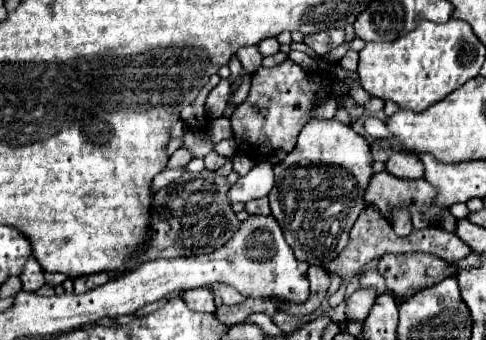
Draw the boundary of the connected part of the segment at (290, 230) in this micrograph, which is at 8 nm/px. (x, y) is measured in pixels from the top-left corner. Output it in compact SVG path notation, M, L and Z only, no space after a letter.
M311 120L299 134L297 146L281 164L273 166L275 172L275 188L269 194L273 218L279 222L283 236L295 256L307 264L325 266L327 262L335 260L339 252L347 246L349 232L365 208L363 192L367 190L367 182L371 180L373 172L373 156L369 142L359 136L351 126L345 126L337 120Z

